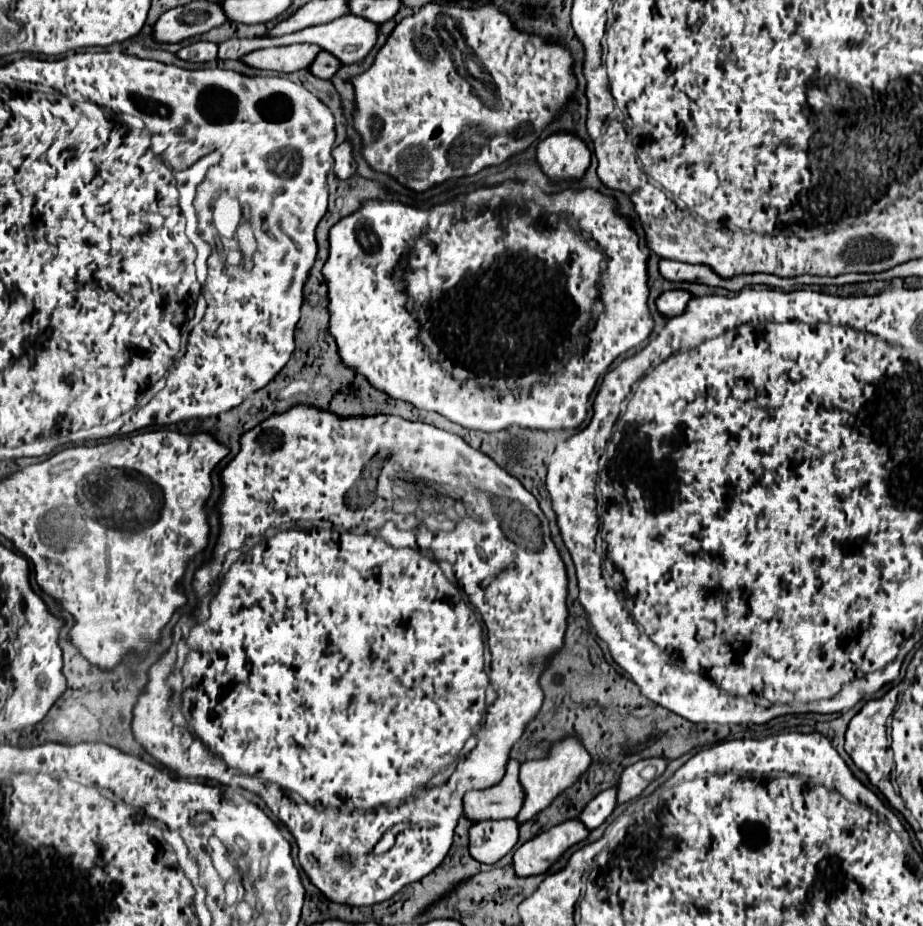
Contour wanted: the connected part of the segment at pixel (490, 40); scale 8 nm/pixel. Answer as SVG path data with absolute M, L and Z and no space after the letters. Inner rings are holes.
M426 4L414 16L404 18L376 54L374 64L364 74L356 76L352 84L358 106L354 128L364 140L364 158L374 170L392 174L416 192L424 192L448 178L472 176L486 166L500 164L522 152L540 138L542 128L564 108L576 90L572 56L562 46L514 30L510 18L494 6L460 8L440 4ZM466 36L474 36L474 58L484 64L496 84L494 106L484 104L472 92L468 80L458 74L452 50L460 48Z

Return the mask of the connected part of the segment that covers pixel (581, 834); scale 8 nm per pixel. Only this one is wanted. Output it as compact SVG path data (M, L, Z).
M578 820L562 822L538 834L536 838L522 844L514 854L514 870L518 876L538 876L546 874L554 862L562 858L562 854L574 844L586 840L590 830Z

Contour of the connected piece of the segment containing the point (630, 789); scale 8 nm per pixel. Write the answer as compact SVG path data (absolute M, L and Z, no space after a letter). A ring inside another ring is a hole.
M646 758L628 766L618 782L618 802L628 802L642 794L642 790L660 778L668 766L666 758Z

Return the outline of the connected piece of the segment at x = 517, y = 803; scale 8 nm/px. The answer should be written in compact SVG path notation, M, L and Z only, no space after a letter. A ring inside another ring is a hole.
M508 762L504 778L486 790L472 790L464 796L464 816L474 822L490 818L516 818L524 804L524 788L520 786L520 762Z

